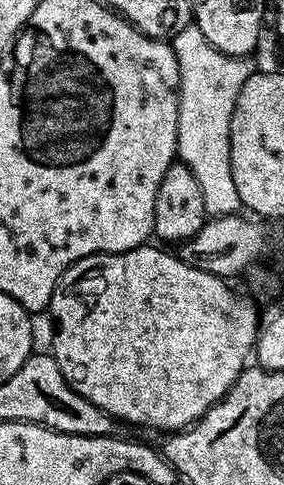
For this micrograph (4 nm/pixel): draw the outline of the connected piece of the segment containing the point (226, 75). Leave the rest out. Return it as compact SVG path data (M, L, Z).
M196 25L180 29L180 33L176 33L173 37L172 46L180 69L177 158L188 169L192 169L192 177L196 177L196 182L200 184L200 193L204 193L204 209L207 216L237 215L242 202L240 193L236 193L236 181L232 181L230 122L232 109L236 105L236 97L240 97L240 89L244 89L244 81L248 81L248 77L252 74L249 63L251 60L246 57L226 55L220 49L216 49Z

